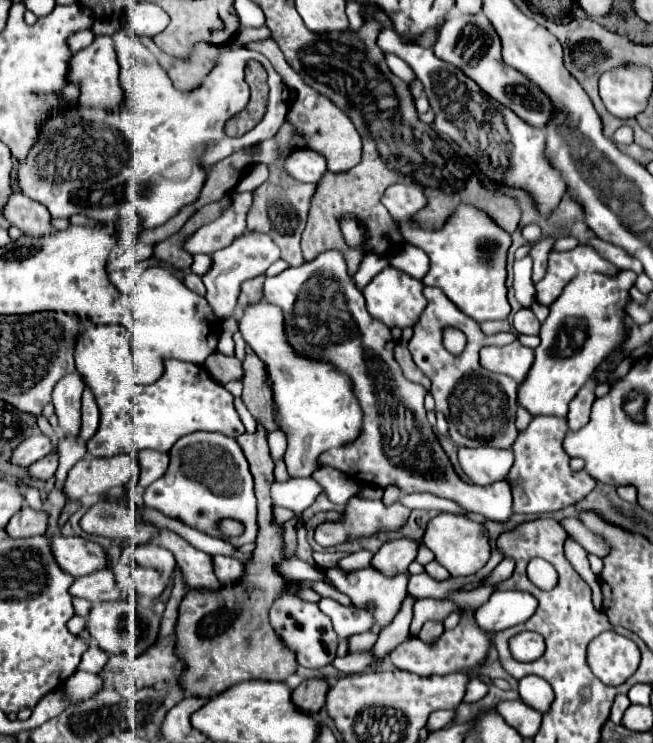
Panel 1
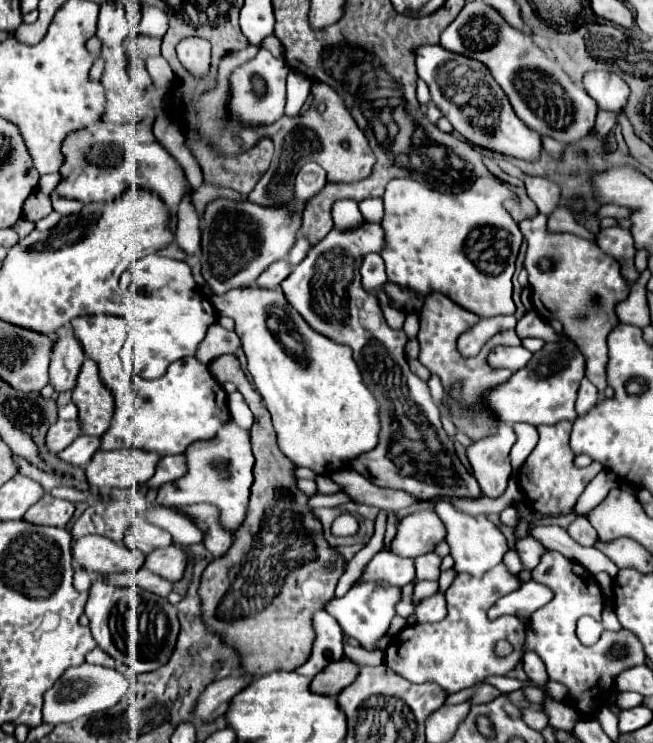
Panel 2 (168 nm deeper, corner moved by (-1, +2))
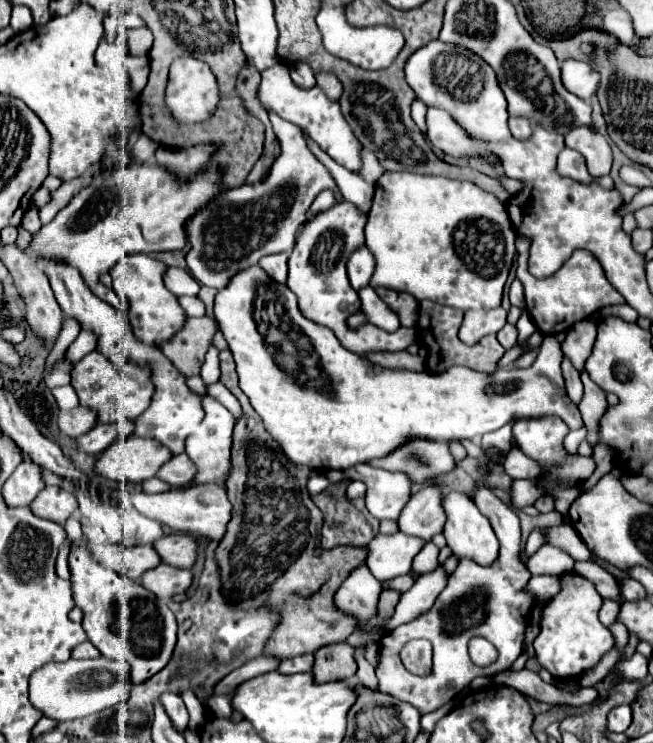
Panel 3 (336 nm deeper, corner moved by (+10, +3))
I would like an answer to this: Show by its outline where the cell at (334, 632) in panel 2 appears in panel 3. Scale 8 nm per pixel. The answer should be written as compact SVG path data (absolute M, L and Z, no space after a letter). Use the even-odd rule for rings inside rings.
M306 653L306 655L282 661L278 671L282 671L282 673L310 673L312 665L314 665L314 655Z

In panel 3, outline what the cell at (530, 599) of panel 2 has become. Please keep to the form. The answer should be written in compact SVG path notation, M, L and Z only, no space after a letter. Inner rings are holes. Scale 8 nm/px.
M538 575L532 577L524 589L524 593L532 593L534 597L534 607L542 605L544 601L548 601L550 597L554 597L560 591L560 577L552 577L552 575Z

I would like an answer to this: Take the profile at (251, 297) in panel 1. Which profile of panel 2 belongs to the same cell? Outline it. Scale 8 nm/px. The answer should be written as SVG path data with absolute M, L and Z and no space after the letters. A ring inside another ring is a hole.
M279 260L275 264L271 264L259 278L257 278L257 284L263 286L263 288L279 288L281 282L291 274L291 268L289 268L289 262L287 260Z

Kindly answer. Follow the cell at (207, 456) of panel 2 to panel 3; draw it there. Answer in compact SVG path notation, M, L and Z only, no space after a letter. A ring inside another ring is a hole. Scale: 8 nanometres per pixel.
M210 395L202 399L202 405L204 405L206 415L204 415L198 431L192 433L186 439L186 455L196 465L196 477L188 483L188 487L192 487L192 485L204 485L204 483L226 485L228 473L230 473L230 465L232 465L232 461L230 461L230 457L232 457L232 431L234 431L236 419L228 413L226 407L222 407Z

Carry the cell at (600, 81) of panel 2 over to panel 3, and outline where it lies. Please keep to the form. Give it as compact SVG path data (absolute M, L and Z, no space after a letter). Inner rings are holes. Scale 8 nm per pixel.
M576 59L562 61L562 81L570 93L588 101L600 87L600 75L586 63Z

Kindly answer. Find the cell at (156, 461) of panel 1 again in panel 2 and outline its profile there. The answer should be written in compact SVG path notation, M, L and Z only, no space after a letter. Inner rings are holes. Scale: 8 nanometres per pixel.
M165 456L163 462L159 462L157 472L151 478L151 482L147 482L147 486L159 488L165 482L173 482L185 474L187 474L187 458L185 456Z

